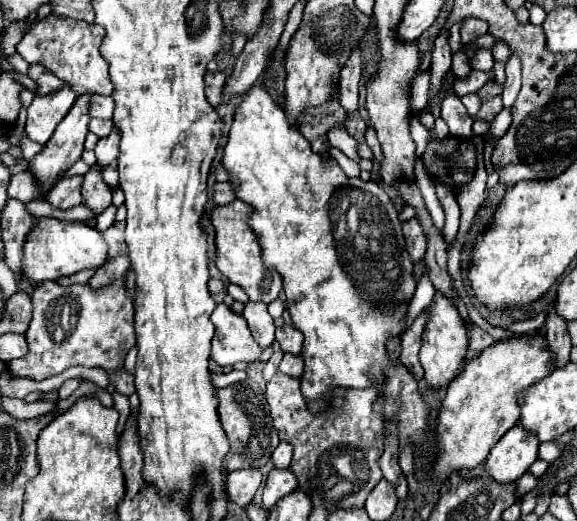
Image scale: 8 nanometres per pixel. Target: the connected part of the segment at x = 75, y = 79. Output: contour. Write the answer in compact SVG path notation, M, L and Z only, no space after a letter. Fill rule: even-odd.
M48 16L34 24L32 30L16 46L16 52L28 62L38 64L42 62L52 70L64 84L72 86L72 90L80 96L86 92L92 94L112 94L110 78L108 78L108 62L100 54L104 32L98 24L88 24L82 20L64 20Z

